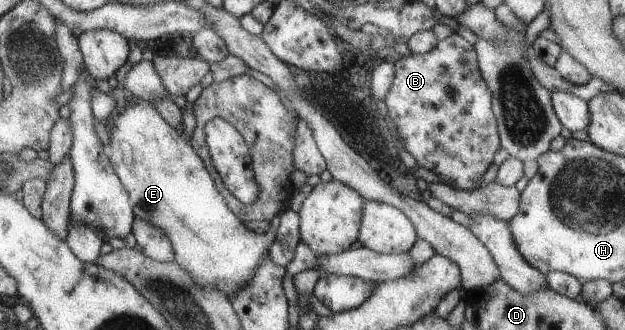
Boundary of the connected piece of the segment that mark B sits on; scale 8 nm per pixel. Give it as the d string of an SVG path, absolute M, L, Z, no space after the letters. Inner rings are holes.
M455 32L442 41L438 41L437 45L427 53L410 53L407 56L402 56L397 62L394 62L394 68L395 79L393 80L393 85L391 86L391 89L389 89L384 100L385 105L388 107L388 117L396 129L397 141L395 141L395 143L399 143L399 145L406 147L407 151L409 151L409 153L415 158L415 161L417 161L418 166L425 168L427 171L436 173L440 177L441 182L445 182L458 190L474 190L478 186L481 186L482 181L484 180L483 175L485 175L485 172L493 163L492 161L493 157L495 157L495 151L501 148L502 145L500 144L500 137L498 134L498 123L492 108L492 93L487 82L481 75L474 45L467 42L465 38Z

